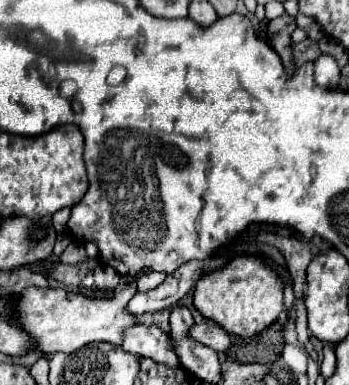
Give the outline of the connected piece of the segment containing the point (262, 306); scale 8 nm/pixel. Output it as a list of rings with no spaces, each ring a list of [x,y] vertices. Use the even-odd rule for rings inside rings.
[[[236,258],[230,266],[210,272],[194,288],[194,306],[206,318],[222,326],[228,334],[250,338],[268,328],[284,308],[282,280],[256,258]]]

